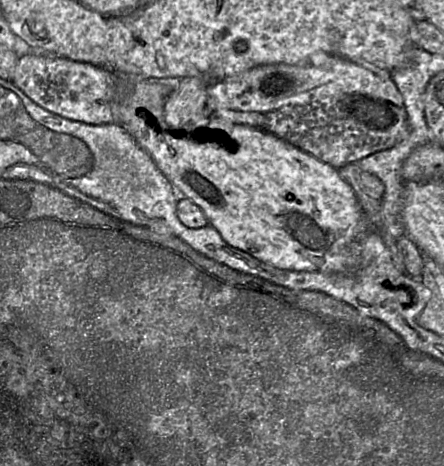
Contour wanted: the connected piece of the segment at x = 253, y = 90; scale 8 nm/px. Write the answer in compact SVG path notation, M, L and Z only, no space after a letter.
M316 53L296 65L271 64L251 68L212 84L209 96L214 104L214 117L264 130L337 169L392 148L409 135L403 97L391 72L327 53Z

